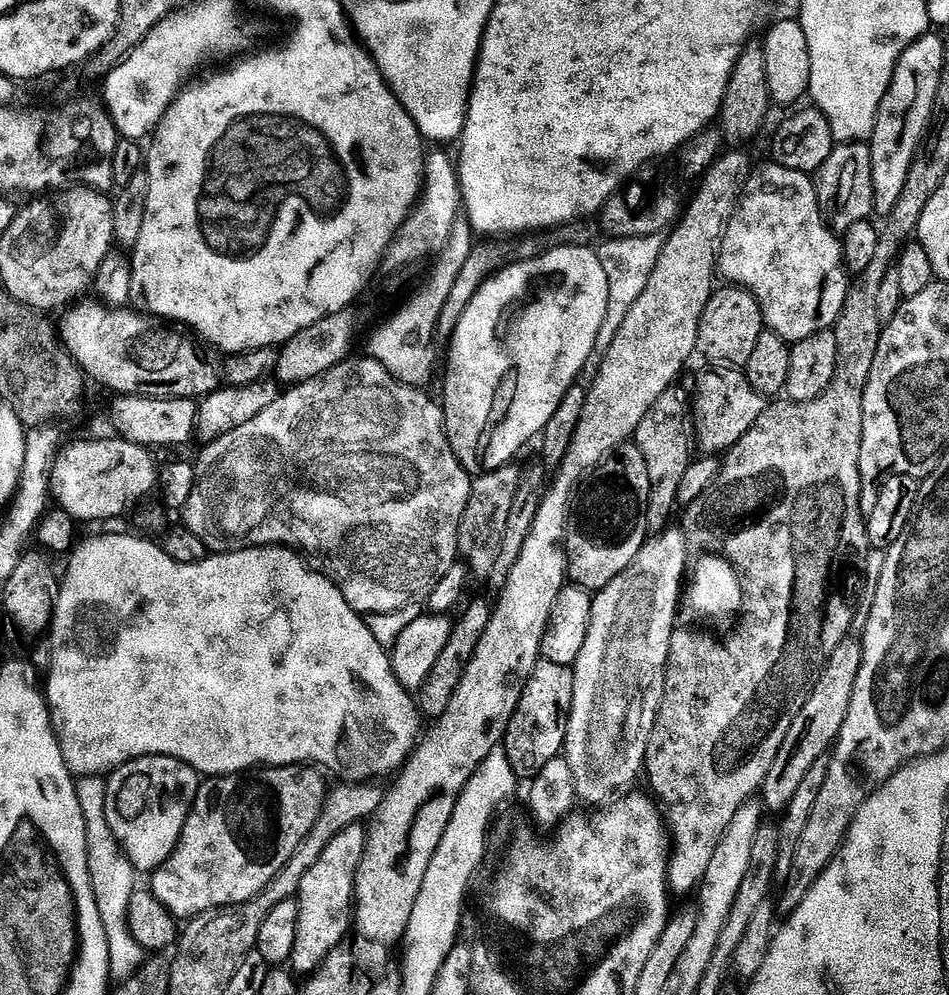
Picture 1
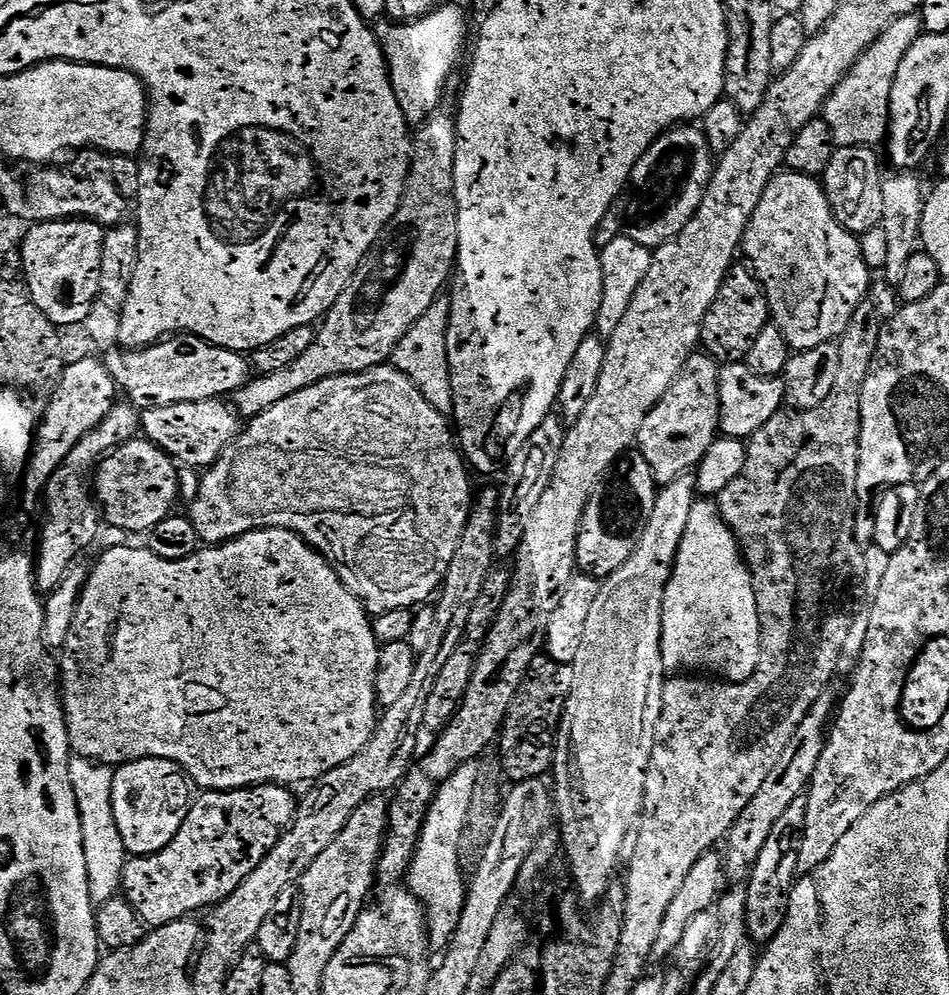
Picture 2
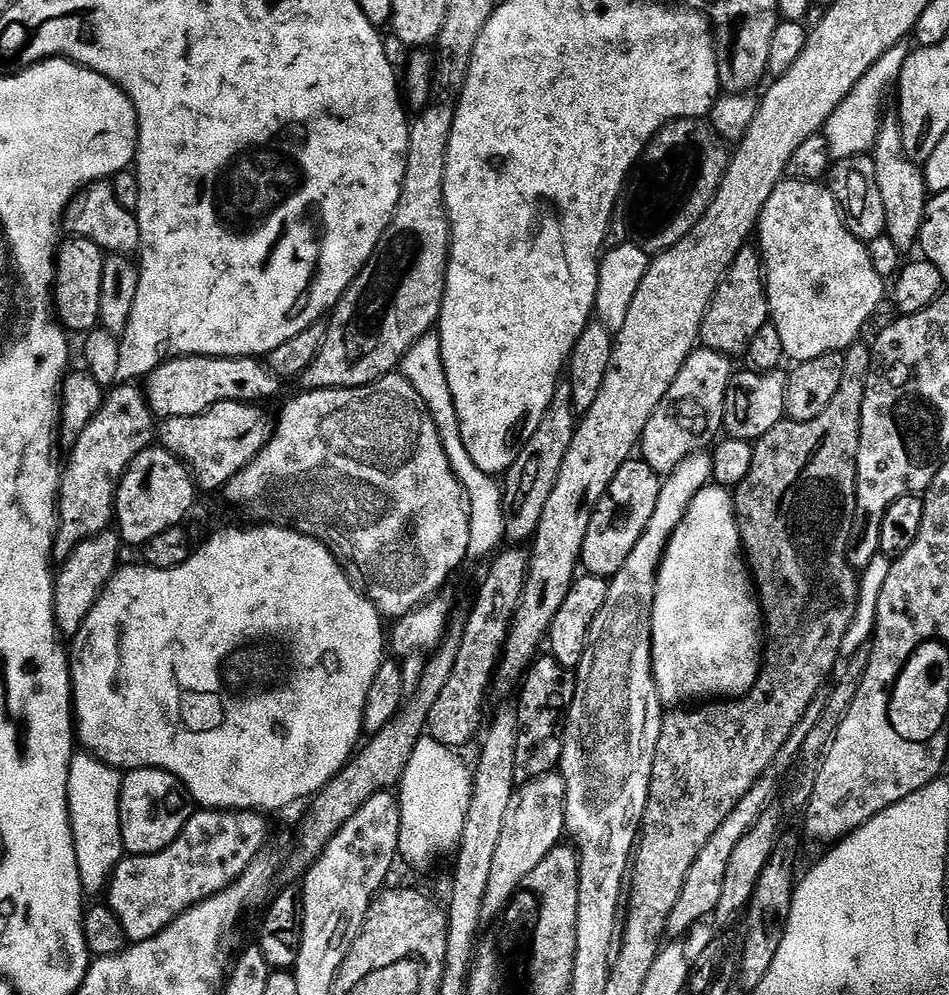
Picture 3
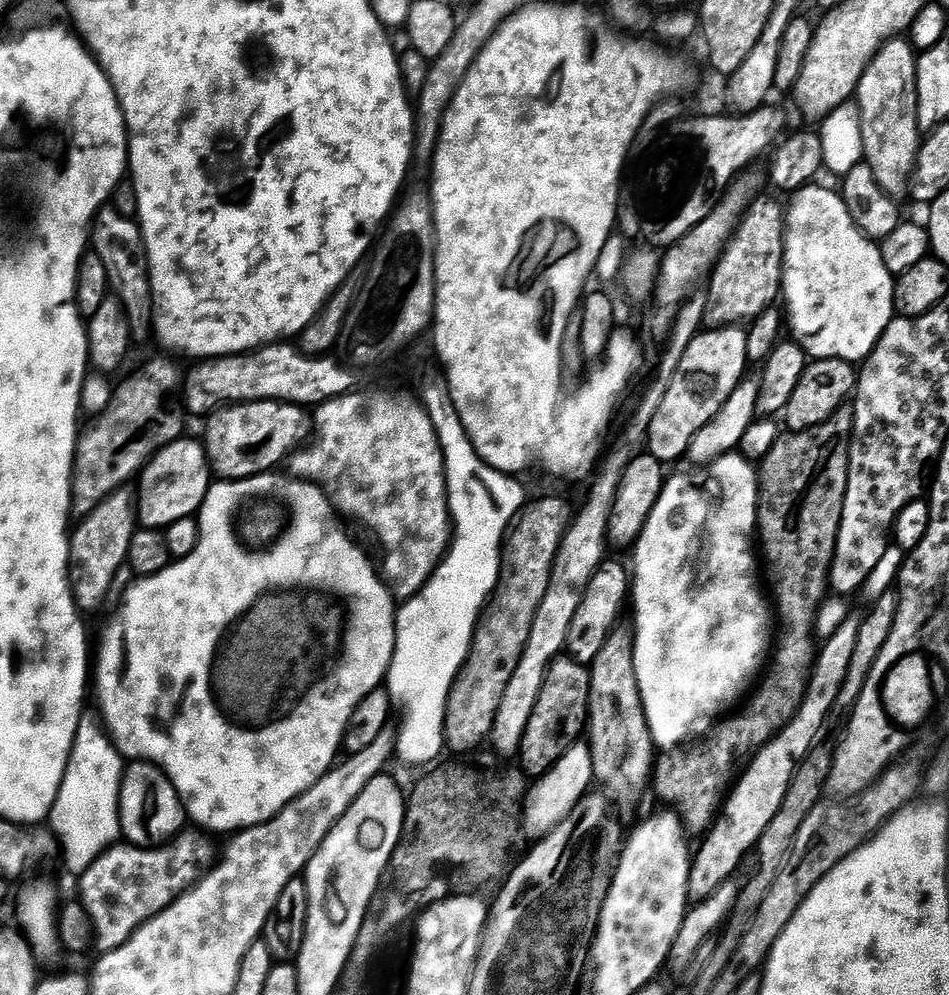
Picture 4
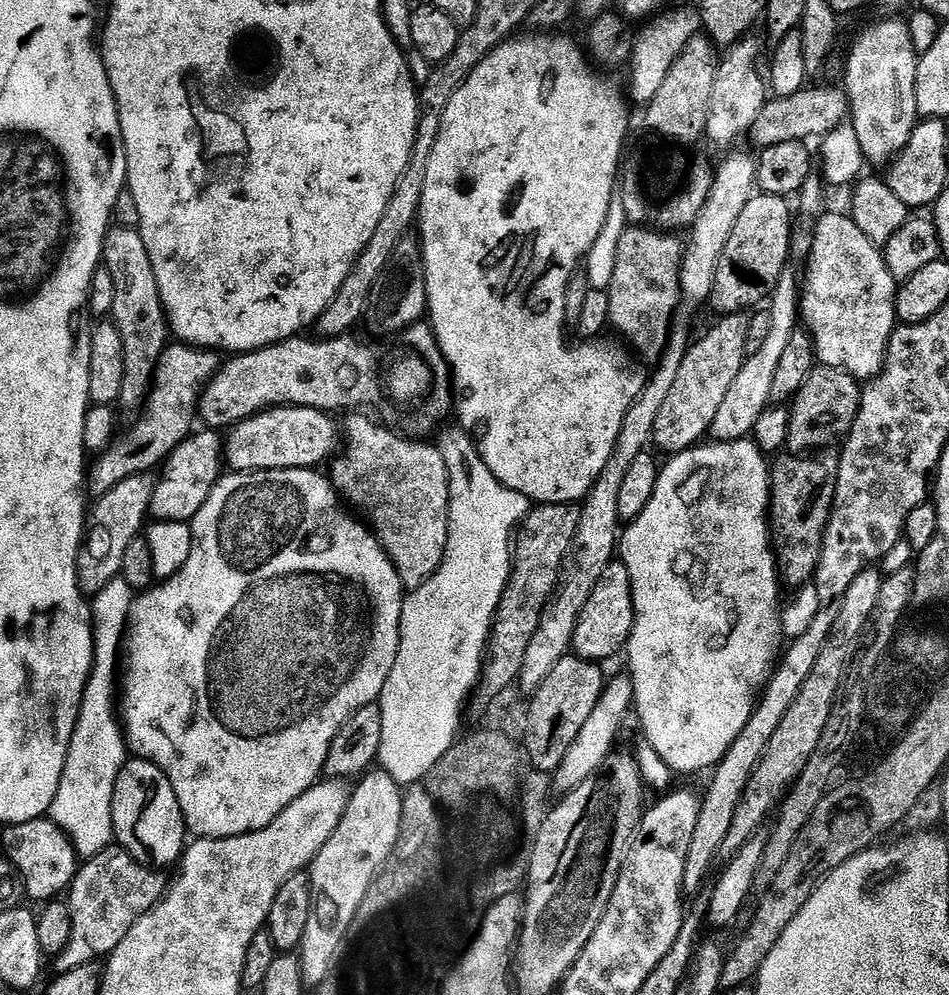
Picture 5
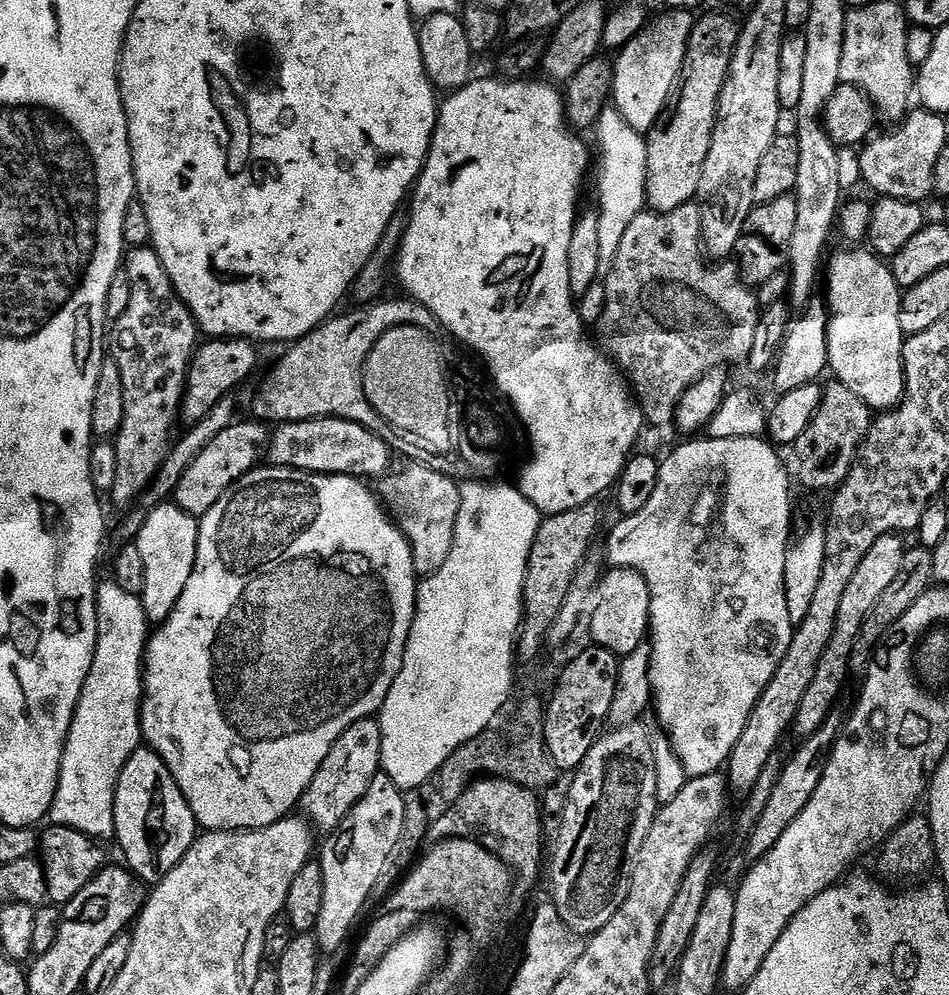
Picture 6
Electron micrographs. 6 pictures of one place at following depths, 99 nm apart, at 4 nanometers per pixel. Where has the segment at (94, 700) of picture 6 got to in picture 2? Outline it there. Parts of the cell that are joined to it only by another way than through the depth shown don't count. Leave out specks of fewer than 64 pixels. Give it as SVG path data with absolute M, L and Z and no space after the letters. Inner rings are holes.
M69 759L70 782L74 798L78 802L78 814L82 824L82 850L86 856L86 878L93 905L99 906L117 899L124 883L126 853L124 839L118 834L118 824L114 822L112 809L113 769L109 765L93 760Z

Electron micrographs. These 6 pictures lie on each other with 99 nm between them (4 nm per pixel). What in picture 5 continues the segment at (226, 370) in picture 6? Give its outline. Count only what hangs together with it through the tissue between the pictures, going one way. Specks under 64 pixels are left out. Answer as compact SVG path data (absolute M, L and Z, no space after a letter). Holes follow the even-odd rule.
M183 342L173 343L166 349L159 367L156 368L152 391L142 409L144 417L129 430L128 436L120 436L95 457L96 465L93 468L91 465L86 476L87 491L91 495L93 492L93 497L99 498L114 490L114 486L118 486L118 482L128 476L159 469L172 455L173 450L193 435L197 427L195 424L198 424L200 397L221 368L221 357L215 351L193 348Z

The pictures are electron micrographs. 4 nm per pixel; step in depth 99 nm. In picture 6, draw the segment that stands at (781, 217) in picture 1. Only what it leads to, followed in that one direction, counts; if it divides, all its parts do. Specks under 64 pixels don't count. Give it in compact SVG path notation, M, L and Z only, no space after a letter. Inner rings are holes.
M860 246L849 248L852 248L849 252L838 253L832 261L829 259L826 264L826 276L828 272L828 296L826 295L826 303L828 305L828 367L831 375L836 375L833 377L839 383L850 386L850 390L854 390L854 394L858 394L858 398L862 398L862 402L866 402L868 408L873 410L895 410L899 408L900 402L904 398L904 341L906 337L902 330L902 322L898 322L902 289L894 282L894 274L891 267L875 252L871 250L863 252Z

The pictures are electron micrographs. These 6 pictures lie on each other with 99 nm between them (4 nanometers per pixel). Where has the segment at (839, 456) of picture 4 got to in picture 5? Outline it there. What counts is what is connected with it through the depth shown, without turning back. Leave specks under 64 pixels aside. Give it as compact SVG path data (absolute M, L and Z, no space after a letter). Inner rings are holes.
M824 450L815 458L788 458L771 469L772 499L770 522L774 527L774 551L785 585L799 590L811 585L824 546L824 532L832 517L836 497L836 475L840 457L832 450ZM820 456L820 457L819 457ZM816 459L817 460L812 460Z

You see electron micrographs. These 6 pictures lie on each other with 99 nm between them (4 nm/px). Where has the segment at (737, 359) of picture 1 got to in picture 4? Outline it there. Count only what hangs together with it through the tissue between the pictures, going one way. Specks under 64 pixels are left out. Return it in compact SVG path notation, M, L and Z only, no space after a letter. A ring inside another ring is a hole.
M763 194L757 195L748 205L728 247L717 260L707 281L708 296L704 300L703 323L705 329L747 325L777 303L784 279L785 211L783 203L779 204Z

